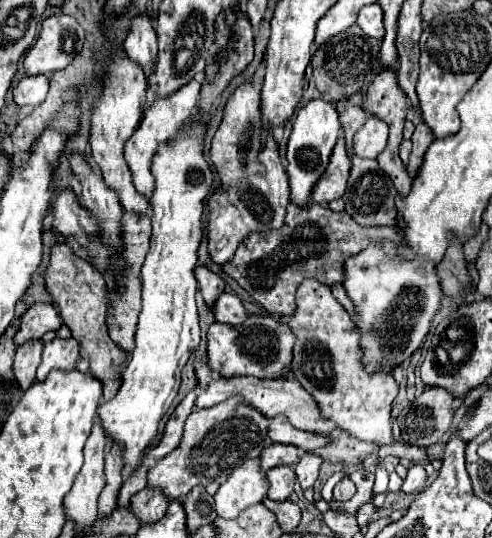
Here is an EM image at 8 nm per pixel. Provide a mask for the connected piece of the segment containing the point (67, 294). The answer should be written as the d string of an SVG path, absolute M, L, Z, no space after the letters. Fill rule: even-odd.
M56 244L50 250L50 264L44 272L46 290L60 308L64 324L72 330L72 338L80 344L80 356L90 362L90 374L102 382L104 396L102 400L108 402L114 398L120 386L122 370L126 368L128 354L118 350L118 346L108 338L106 326L106 310L108 310L108 294L106 294L106 280L104 276L86 260L80 260L72 254L68 244Z

